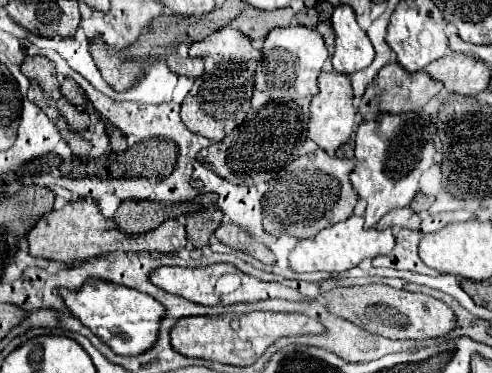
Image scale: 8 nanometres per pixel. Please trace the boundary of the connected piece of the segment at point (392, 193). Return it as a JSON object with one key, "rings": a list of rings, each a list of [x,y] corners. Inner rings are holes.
{"rings":[[[378,115],[378,119],[374,121],[362,121],[358,131],[356,131],[356,167],[350,173],[350,181],[352,187],[356,189],[358,197],[364,199],[368,203],[364,219],[366,219],[366,227],[374,227],[382,215],[386,215],[392,209],[398,207],[406,207],[414,195],[418,193],[418,185],[420,185],[420,175],[430,169],[432,165],[436,165],[434,157],[438,153],[432,137],[434,137],[436,129],[432,123],[430,115]]]}

